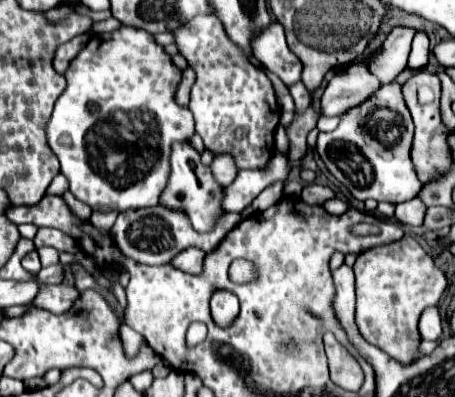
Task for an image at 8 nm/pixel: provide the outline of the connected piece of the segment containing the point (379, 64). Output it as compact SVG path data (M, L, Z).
M397 26L391 30L383 44L383 52L371 62L371 70L385 82L393 82L395 76L407 66L407 58L411 52L413 36L417 34L415 28Z

